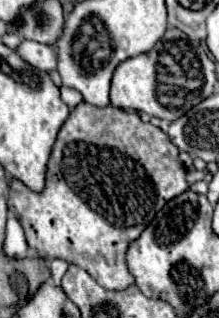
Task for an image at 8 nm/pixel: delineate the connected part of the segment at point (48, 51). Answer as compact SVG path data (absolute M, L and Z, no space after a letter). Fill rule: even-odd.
M24 39L16 47L16 53L36 69L42 69L42 71L56 69L56 53L54 53L52 45L44 45L44 43L38 43L32 39Z

